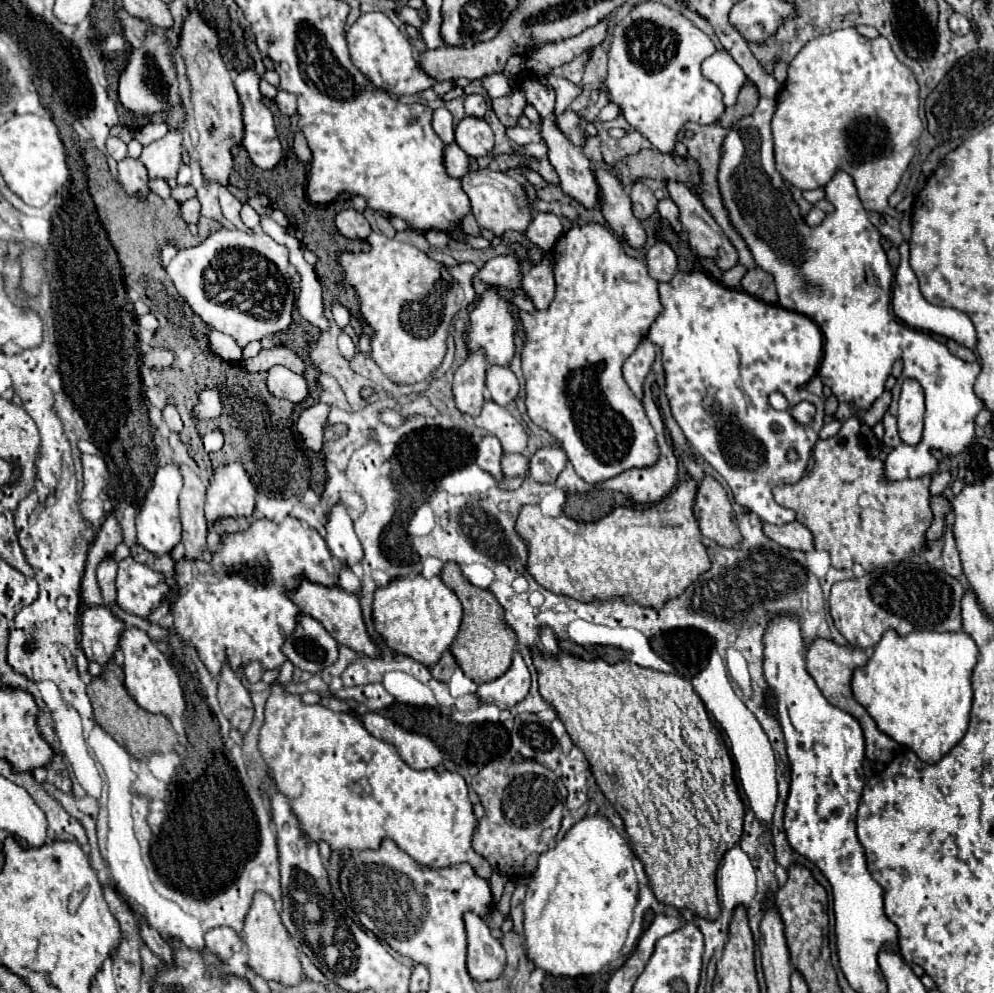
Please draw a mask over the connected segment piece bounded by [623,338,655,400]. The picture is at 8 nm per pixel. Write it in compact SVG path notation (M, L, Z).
M645 338L623 364L623 376L633 394L637 396L637 400L643 398L643 380L651 372L653 360L655 360L655 346Z

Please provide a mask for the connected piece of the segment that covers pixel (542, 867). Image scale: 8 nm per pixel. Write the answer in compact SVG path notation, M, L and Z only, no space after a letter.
M593 814L581 818L571 830L557 842L553 850L547 850L539 858L539 868L531 876L531 890L527 886L525 910L525 942L529 944L529 960L555 976L581 976L597 974L603 966L621 956L627 932L633 922L633 910L639 898L639 886L633 868L633 852L629 840L621 836L609 818Z

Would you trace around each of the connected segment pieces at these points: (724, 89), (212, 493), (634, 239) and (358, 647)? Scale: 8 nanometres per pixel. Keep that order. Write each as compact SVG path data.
M717 50L704 60L703 74L721 90L725 106L733 106L737 102L737 94L747 78L727 50Z
M237 462L213 468L205 496L207 522L223 516L251 516L257 490L245 468Z
M595 170L595 178L601 188L601 200L603 200L603 216L609 224L609 228L623 240L629 242L631 248L643 248L647 242L647 234L643 230L641 220L637 220L631 212L631 200L621 186L621 182L605 170Z
M303 580L301 586L289 594L289 598L309 616L313 616L315 620L319 620L325 630L343 646L355 650L355 652L363 652L365 656L371 656L371 658L379 658L381 652L377 648L377 644L371 640L371 636L367 634L367 626L365 626L365 620L363 620L363 612L361 612L361 604L359 604L359 598L355 594L349 594L341 588L325 588L325 586L319 586L319 584L313 584L309 580Z

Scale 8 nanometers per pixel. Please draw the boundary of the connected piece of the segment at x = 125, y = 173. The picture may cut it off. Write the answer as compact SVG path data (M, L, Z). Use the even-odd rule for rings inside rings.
M125 158L119 162L119 184L129 196L135 198L147 198L151 194L149 190L149 176L145 166L139 160Z

